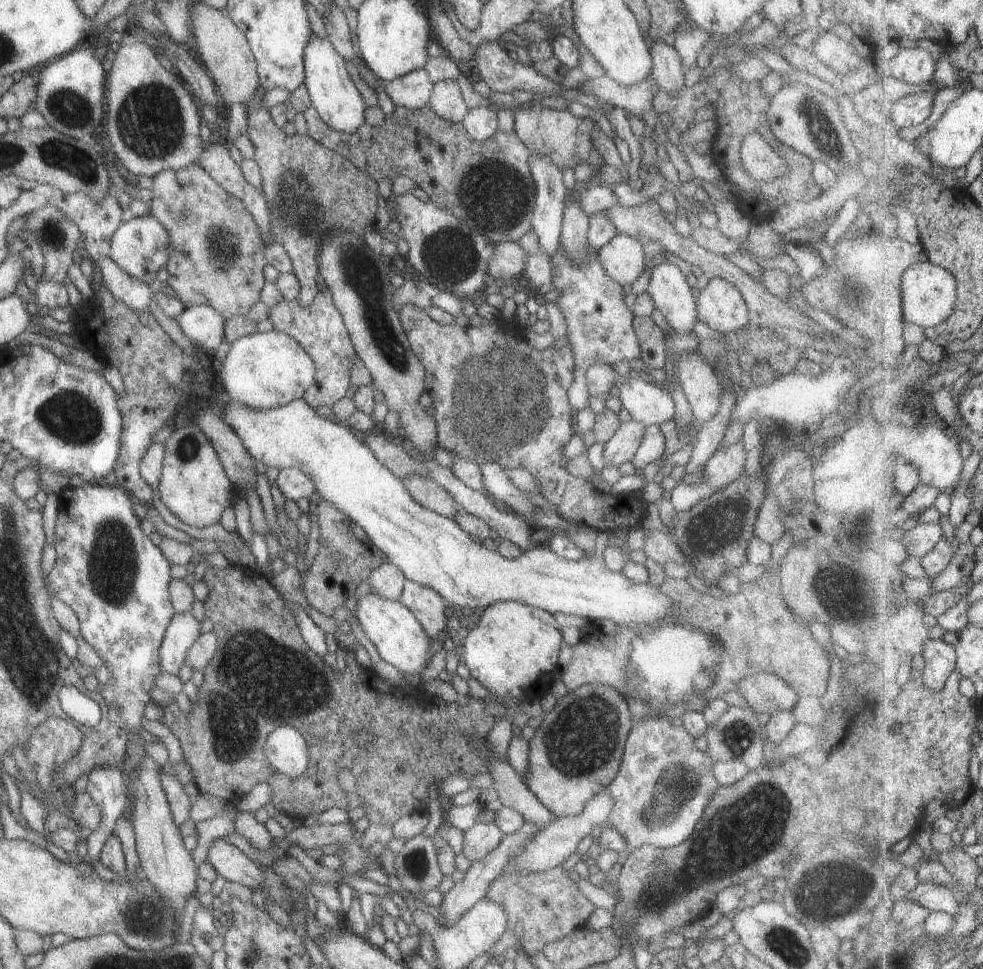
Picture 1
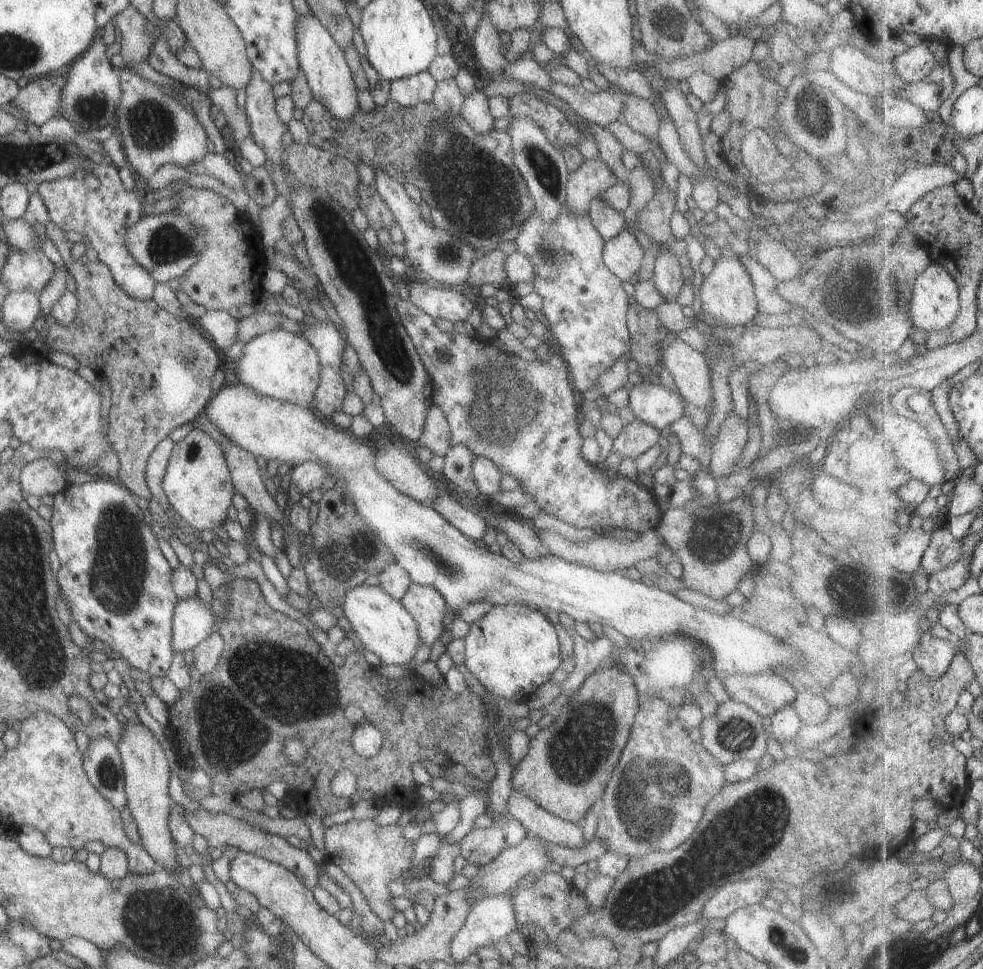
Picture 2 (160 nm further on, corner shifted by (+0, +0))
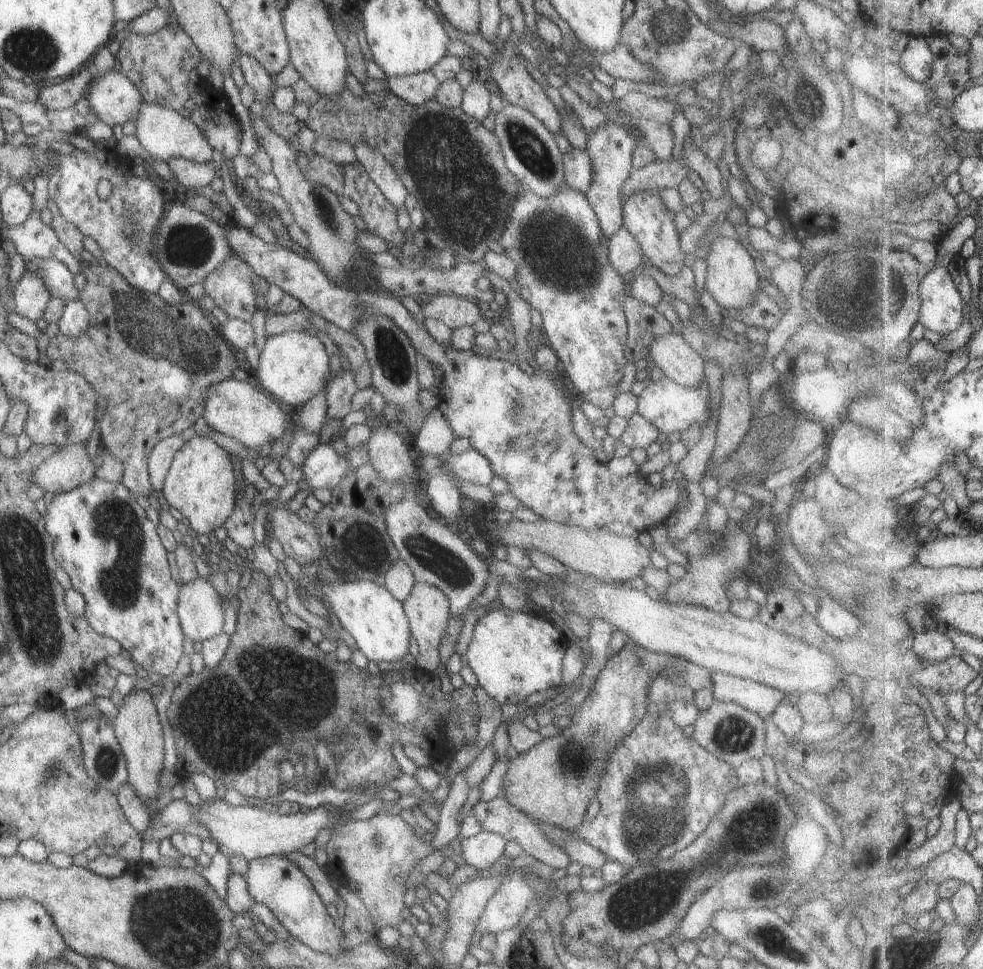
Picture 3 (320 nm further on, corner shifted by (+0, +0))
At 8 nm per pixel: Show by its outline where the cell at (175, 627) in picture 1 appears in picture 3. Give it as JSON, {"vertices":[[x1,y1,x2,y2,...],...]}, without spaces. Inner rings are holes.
{"vertices":[[197,577,180,585,175,614,184,638,203,642,222,630,224,614,218,592,207,578]]}

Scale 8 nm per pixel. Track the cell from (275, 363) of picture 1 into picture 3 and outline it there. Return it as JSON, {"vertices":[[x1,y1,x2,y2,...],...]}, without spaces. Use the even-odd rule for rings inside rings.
{"vertices":[[285,331,266,338,256,368,251,369,251,379,294,411,326,387,331,378,327,360,327,352,316,336,304,331]]}

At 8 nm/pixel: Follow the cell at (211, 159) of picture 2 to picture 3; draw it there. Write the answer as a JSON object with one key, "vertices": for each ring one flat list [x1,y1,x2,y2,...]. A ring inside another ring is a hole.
{"vertices":[[171,157,166,163,172,172,172,178,185,186,190,193,204,191,209,182,217,176,217,164,212,161,196,163,184,158]]}

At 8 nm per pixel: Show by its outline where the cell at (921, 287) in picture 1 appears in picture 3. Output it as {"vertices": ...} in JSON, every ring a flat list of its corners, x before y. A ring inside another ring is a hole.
{"vertices":[[937,265,927,274,921,283,920,295,922,307,919,322,929,330,934,330,943,336,948,335,950,332,957,330,966,319,964,298,947,267]]}

